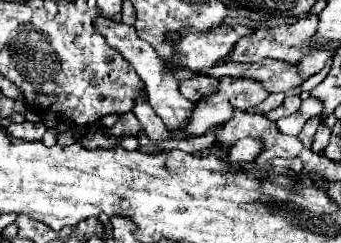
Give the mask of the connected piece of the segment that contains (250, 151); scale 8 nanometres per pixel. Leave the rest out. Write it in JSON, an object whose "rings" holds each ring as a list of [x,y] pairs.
{"rings":[[[244,137],[244,141],[236,141],[236,145],[232,145],[232,153],[228,153],[228,161],[250,163],[256,159],[256,153],[260,153],[260,141],[252,137]]]}

